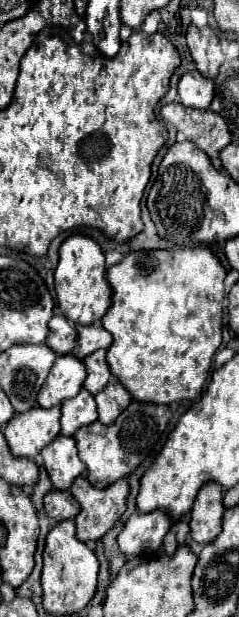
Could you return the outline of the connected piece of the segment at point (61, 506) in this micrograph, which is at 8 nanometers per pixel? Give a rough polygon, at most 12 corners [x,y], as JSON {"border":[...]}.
{"border":[[51,490],[43,498],[55,522],[75,518],[79,502],[71,492]]}

